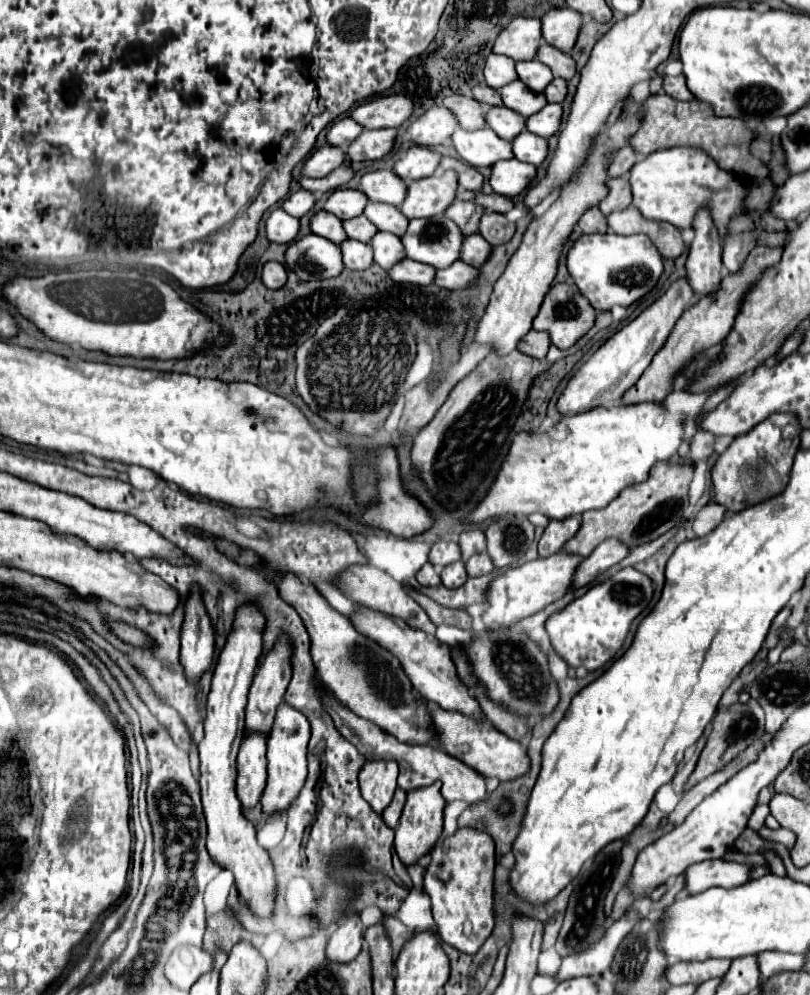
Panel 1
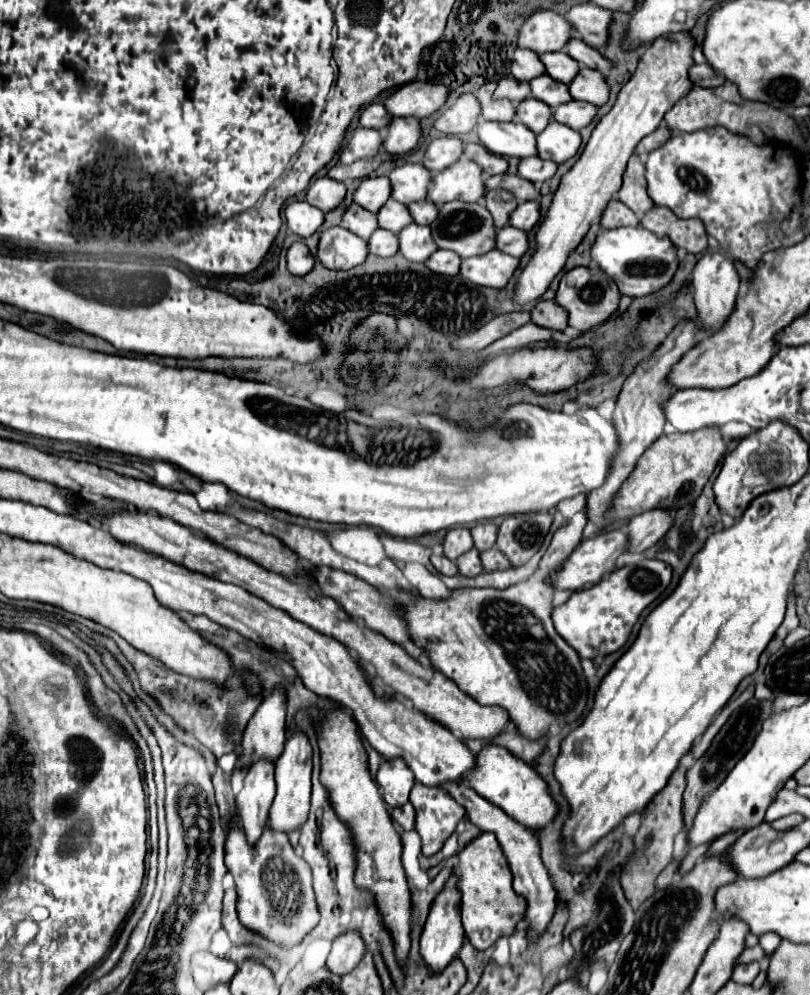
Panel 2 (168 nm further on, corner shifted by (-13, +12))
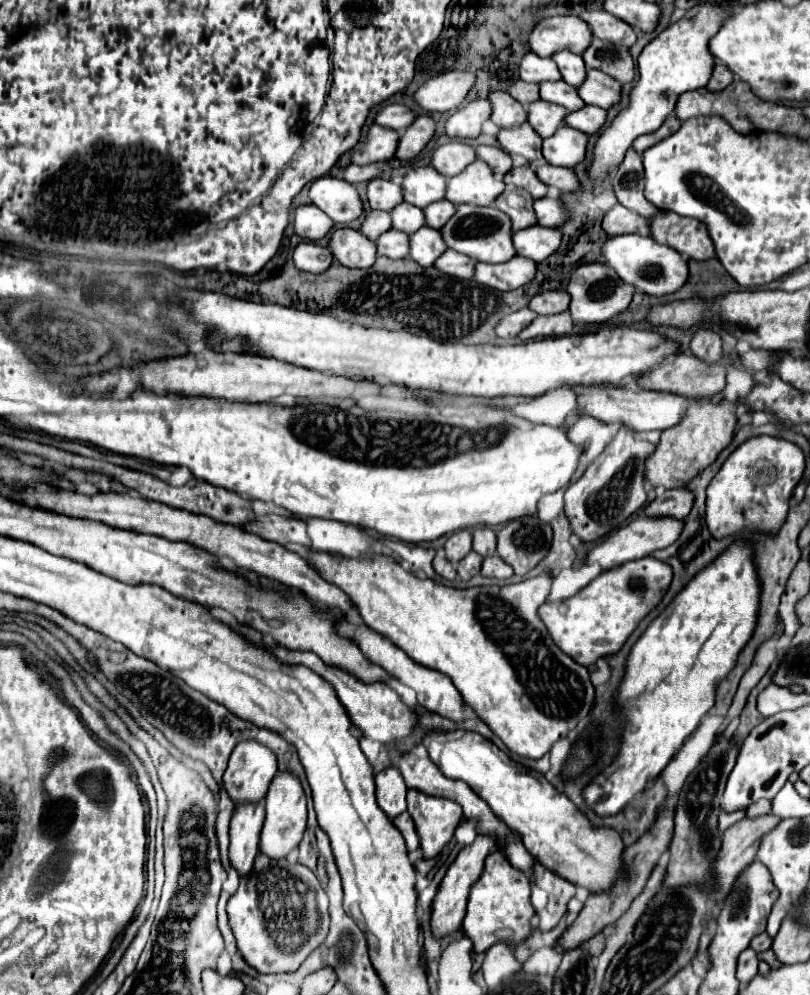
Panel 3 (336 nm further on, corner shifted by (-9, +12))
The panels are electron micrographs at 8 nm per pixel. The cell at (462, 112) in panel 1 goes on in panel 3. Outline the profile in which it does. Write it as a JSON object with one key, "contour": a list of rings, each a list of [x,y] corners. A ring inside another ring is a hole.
{"contour":[[[503,90],[489,92],[487,100],[491,102],[491,108],[493,108],[491,120],[499,128],[511,128],[511,126],[523,124],[527,120],[525,108],[515,98],[511,98],[507,92],[503,92]]]}

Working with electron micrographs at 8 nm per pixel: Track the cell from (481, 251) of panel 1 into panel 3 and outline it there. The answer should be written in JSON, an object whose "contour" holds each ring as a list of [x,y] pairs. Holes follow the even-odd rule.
{"contour":[[[531,226],[511,236],[513,248],[519,256],[529,258],[533,262],[543,262],[551,252],[555,252],[561,244],[561,232],[545,226]]]}

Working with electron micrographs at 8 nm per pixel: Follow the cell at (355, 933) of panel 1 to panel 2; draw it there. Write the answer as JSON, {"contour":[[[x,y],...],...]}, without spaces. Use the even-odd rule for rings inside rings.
{"contour":[[[347,932],[347,934],[339,936],[339,940],[333,942],[333,948],[327,958],[327,970],[331,974],[343,976],[361,962],[363,954],[365,954],[363,940],[359,940],[359,936],[355,936],[355,932]]]}

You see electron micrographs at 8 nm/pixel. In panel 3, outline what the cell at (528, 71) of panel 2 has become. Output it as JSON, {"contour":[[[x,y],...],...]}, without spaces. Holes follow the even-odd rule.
{"contour":[[[527,52],[519,64],[519,76],[525,82],[545,82],[545,80],[561,80],[561,74],[551,58],[541,58],[533,52]]]}

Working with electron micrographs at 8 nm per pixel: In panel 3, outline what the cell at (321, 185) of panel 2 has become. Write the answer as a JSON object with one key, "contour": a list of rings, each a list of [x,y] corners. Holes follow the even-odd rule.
{"contour":[[[331,176],[317,178],[311,184],[309,198],[319,210],[323,210],[337,224],[349,224],[363,212],[363,204],[355,186],[339,178]]]}

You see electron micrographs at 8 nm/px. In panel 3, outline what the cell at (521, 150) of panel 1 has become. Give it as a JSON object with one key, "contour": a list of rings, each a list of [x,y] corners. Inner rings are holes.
{"contour":[[[563,124],[551,138],[543,140],[543,158],[549,164],[573,168],[583,162],[587,148],[587,134]]]}

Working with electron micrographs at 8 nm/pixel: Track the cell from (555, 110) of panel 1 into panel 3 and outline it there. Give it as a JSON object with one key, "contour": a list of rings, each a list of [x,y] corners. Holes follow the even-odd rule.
{"contour":[[[583,106],[581,110],[575,110],[575,112],[567,114],[565,124],[569,124],[571,128],[575,128],[579,132],[593,134],[603,126],[605,116],[607,116],[607,110],[603,110],[599,106]]]}

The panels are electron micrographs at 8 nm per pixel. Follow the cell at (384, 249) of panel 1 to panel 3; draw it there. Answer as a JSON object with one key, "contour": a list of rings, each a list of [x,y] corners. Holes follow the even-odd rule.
{"contour":[[[429,226],[419,228],[409,236],[409,258],[413,258],[417,264],[433,266],[433,262],[447,250],[439,230],[433,230]]]}

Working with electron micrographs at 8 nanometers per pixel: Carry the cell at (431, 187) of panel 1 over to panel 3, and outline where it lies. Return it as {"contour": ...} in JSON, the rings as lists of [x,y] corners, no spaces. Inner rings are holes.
{"contour":[[[475,160],[461,174],[447,180],[445,200],[453,204],[491,206],[503,188],[505,184],[493,178],[491,168],[483,160]]]}

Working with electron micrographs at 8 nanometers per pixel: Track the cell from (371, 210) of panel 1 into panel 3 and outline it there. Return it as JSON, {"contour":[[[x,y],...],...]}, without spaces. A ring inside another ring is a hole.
{"contour":[[[439,200],[439,202],[433,202],[427,208],[423,208],[423,214],[425,214],[425,224],[439,230],[455,214],[455,204],[447,202],[447,200]]]}

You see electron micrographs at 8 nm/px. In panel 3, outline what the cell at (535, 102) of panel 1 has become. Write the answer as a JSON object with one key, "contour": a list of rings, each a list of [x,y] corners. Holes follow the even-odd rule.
{"contour":[[[557,80],[557,82],[541,82],[539,84],[539,94],[541,94],[541,100],[559,104],[567,112],[573,112],[573,110],[579,110],[579,108],[585,106],[585,102],[577,96],[577,90],[571,88],[563,80]]]}

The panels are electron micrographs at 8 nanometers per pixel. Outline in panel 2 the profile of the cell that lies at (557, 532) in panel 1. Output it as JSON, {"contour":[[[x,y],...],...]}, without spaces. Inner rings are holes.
{"contour":[[[585,512],[575,514],[563,528],[559,528],[553,536],[551,546],[547,548],[545,556],[537,572],[521,584],[509,586],[505,590],[495,588],[457,588],[451,592],[447,600],[429,600],[423,596],[409,596],[407,602],[399,604],[399,616],[407,624],[407,632],[411,642],[423,650],[431,666],[451,678],[465,694],[471,694],[473,700],[485,706],[501,706],[507,710],[511,722],[519,730],[519,734],[527,740],[539,740],[547,736],[551,724],[569,724],[575,722],[589,698],[587,680],[581,668],[581,660],[577,652],[565,644],[565,640],[557,634],[551,620],[551,596],[553,590],[549,586],[549,578],[557,572],[567,556],[571,556],[573,548],[581,542],[583,528],[587,524]]]}

